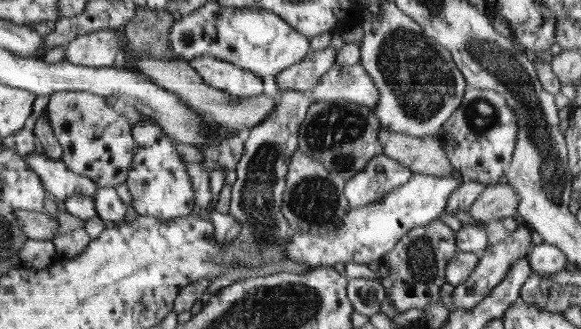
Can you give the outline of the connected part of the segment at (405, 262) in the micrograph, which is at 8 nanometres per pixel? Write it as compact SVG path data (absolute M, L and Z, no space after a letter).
M439 219L434 220L429 225L419 226L407 233L400 244L390 253L387 253L380 260L380 269L377 271L379 277L383 279L382 285L386 288L386 293L391 295L393 306L399 310L399 313L409 311L409 309L426 310L431 303L441 301L441 287L447 283L446 269L449 263L458 255L456 232L445 225Z

